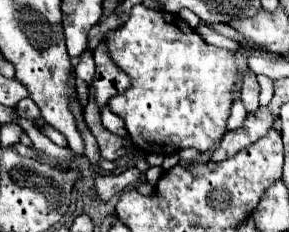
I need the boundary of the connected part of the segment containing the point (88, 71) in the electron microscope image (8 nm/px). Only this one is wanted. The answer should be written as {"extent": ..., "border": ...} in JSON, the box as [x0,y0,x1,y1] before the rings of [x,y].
{"extent":[74,48,94,84],"border":[[[90,48],[82,54],[80,64],[76,66],[74,72],[76,72],[76,76],[78,76],[80,80],[84,80],[86,84],[90,84],[90,80],[94,78],[94,58],[92,58],[92,50],[90,50]]]}

